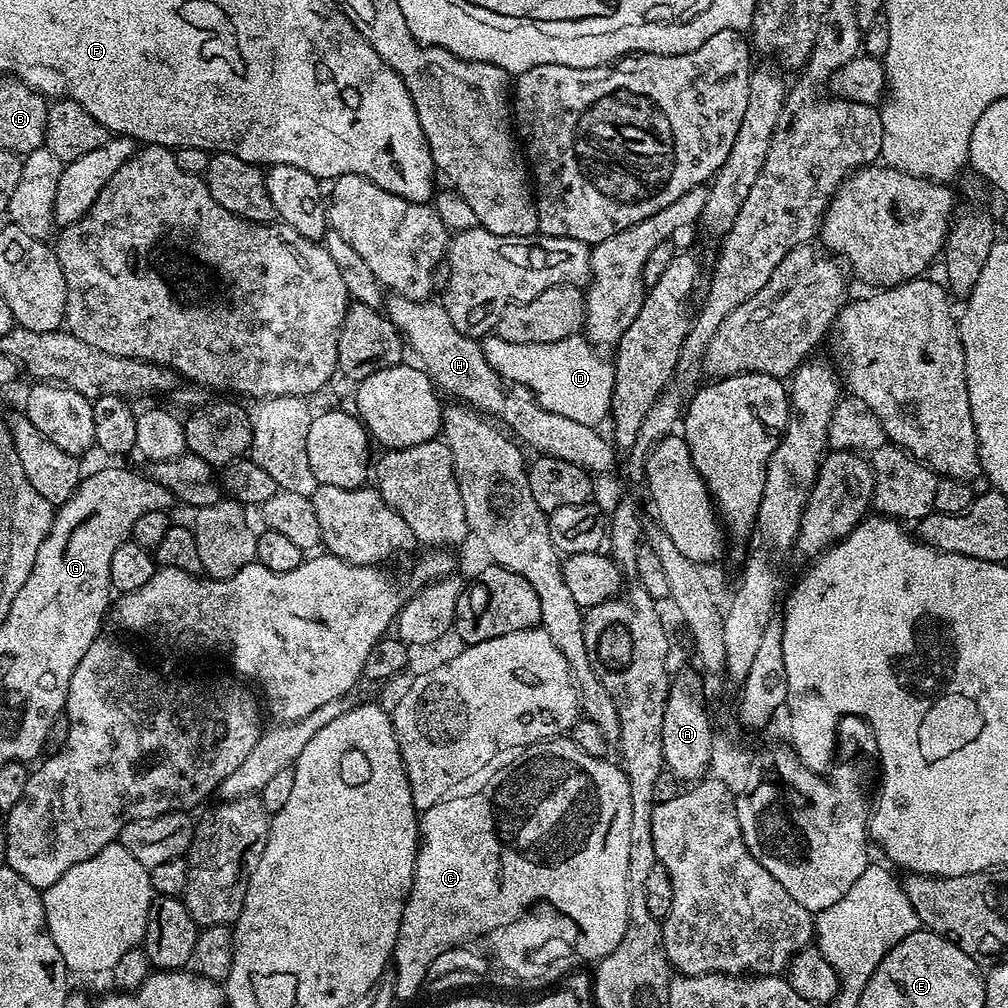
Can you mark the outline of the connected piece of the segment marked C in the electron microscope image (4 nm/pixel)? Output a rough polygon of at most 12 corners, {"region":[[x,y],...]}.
{"region":[[570,738],[419,817],[396,1000],[548,896],[622,942],[630,782]]}

